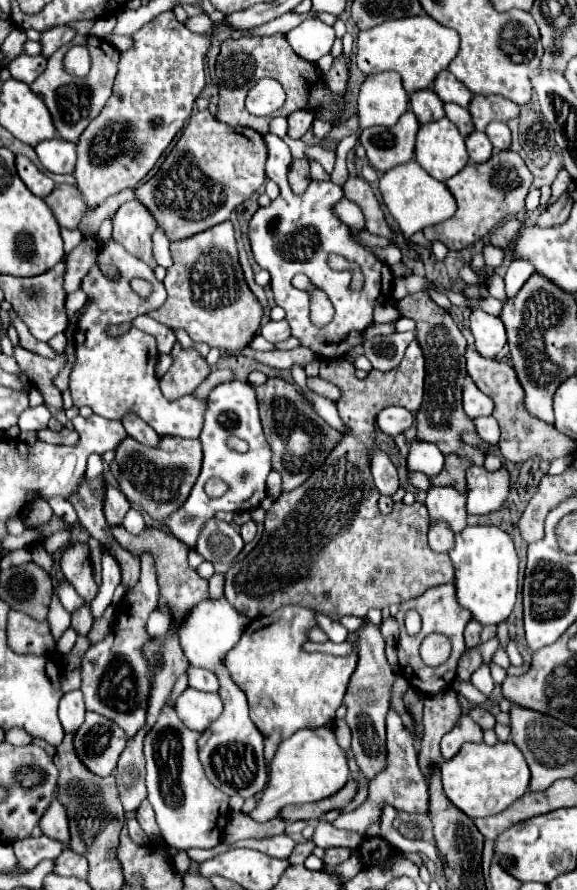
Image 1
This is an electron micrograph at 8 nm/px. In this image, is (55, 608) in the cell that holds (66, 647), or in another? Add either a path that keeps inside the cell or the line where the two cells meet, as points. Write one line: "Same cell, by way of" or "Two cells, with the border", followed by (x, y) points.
Two cells, with the border (56, 644), (58, 643), (58, 641), (60, 641), (60, 638), (62, 637), (63, 633), (68, 628), (71, 627)

